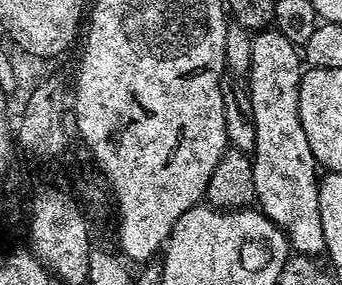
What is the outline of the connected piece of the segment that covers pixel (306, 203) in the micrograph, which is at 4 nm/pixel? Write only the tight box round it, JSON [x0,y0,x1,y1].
[248,30,326,258]

